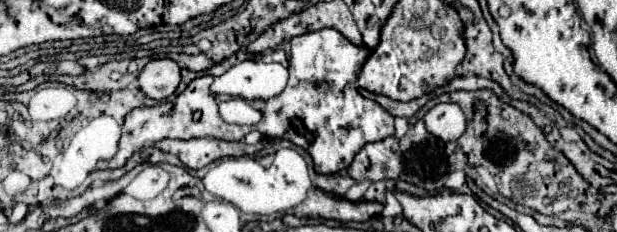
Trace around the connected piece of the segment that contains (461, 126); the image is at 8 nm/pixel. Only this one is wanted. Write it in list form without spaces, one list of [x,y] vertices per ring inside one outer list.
[[[437,104],[425,114],[427,132],[443,142],[457,140],[467,126],[465,114],[457,104]]]

